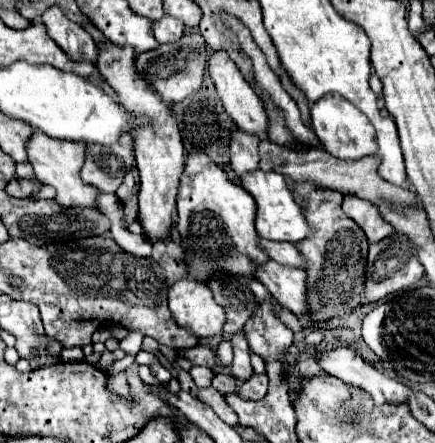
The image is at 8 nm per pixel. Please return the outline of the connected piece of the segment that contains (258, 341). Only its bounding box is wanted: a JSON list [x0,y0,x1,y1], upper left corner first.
[244,301,294,359]

